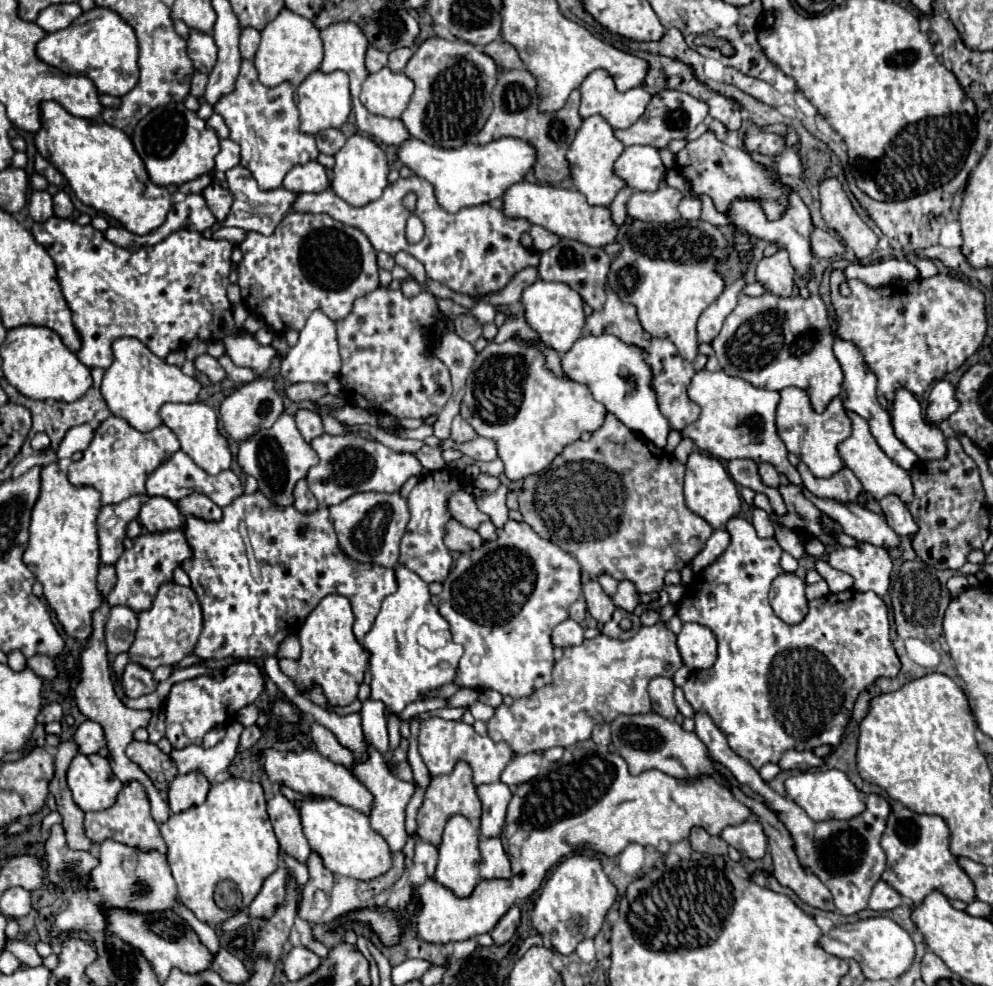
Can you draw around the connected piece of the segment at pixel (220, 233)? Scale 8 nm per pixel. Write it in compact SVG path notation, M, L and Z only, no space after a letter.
M218 228L214 234L214 238L224 238L224 240L230 240L234 244L240 244L246 236L246 232L242 228Z

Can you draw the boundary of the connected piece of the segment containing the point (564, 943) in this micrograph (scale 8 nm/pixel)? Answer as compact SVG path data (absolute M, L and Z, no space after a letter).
M574 854L562 860L542 886L532 910L532 924L540 934L550 938L554 950L560 954L570 954L584 938L594 938L600 932L606 912L614 900L616 886L604 874L600 860L586 854Z

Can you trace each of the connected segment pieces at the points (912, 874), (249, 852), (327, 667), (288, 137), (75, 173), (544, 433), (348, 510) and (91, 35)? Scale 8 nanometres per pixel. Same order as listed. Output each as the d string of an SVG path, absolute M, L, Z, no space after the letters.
M894 802L888 826L882 834L882 850L888 856L882 880L904 898L908 898L914 906L920 906L924 898L934 890L942 892L948 900L962 900L966 904L972 902L976 898L976 888L970 876L960 868L958 858L950 852L948 844L950 830L944 818L926 814L914 816L914 812L908 810L904 804Z
M228 778L220 784L214 784L208 792L208 798L200 806L192 806L184 812L172 814L164 824L160 824L160 834L166 842L166 858L172 870L172 876L178 884L178 900L196 914L198 920L218 926L232 918L238 912L248 910L250 902L262 888L262 882L276 872L278 868L278 840L274 836L272 824L266 812L266 798L258 782L244 778Z
M340 594L326 596L306 618L304 626L300 628L300 644L302 644L302 658L300 660L278 660L280 670L296 680L300 690L310 690L314 682L324 688L324 694L332 706L346 706L356 700L358 686L362 684L364 672L368 668L370 652L356 640L352 632L354 614L350 600Z
M242 60L234 90L230 94L224 94L214 104L214 112L218 112L226 120L230 128L230 138L242 148L240 164L252 172L262 190L280 188L286 172L292 166L318 158L314 136L300 132L294 86L290 82L282 82L274 88L264 86L258 80L252 60Z
M44 102L40 112L42 128L34 136L36 148L66 176L80 202L112 216L134 234L150 234L164 224L172 208L172 192L170 188L152 184L126 132L110 124L76 118L58 102Z
M506 340L504 344L490 342L476 356L460 414L480 436L498 444L504 474L510 480L520 480L548 468L582 432L598 430L604 422L606 408L594 400L586 384L576 384L550 372L544 354L536 346Z
M400 492L354 494L348 500L332 506L330 518L334 520L338 542L346 556L350 556L356 562L374 562L386 568L394 568L398 564L398 544L410 520L408 502L400 496Z
M110 8L82 12L68 28L46 34L36 46L36 54L46 64L70 76L88 76L100 94L126 96L138 84L138 40L132 26Z

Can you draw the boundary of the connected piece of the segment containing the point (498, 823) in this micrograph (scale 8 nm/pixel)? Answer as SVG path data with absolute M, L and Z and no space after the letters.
M502 782L482 784L476 788L476 792L478 792L478 798L482 800L480 834L486 838L500 836L506 822L506 808L512 798L508 786Z

